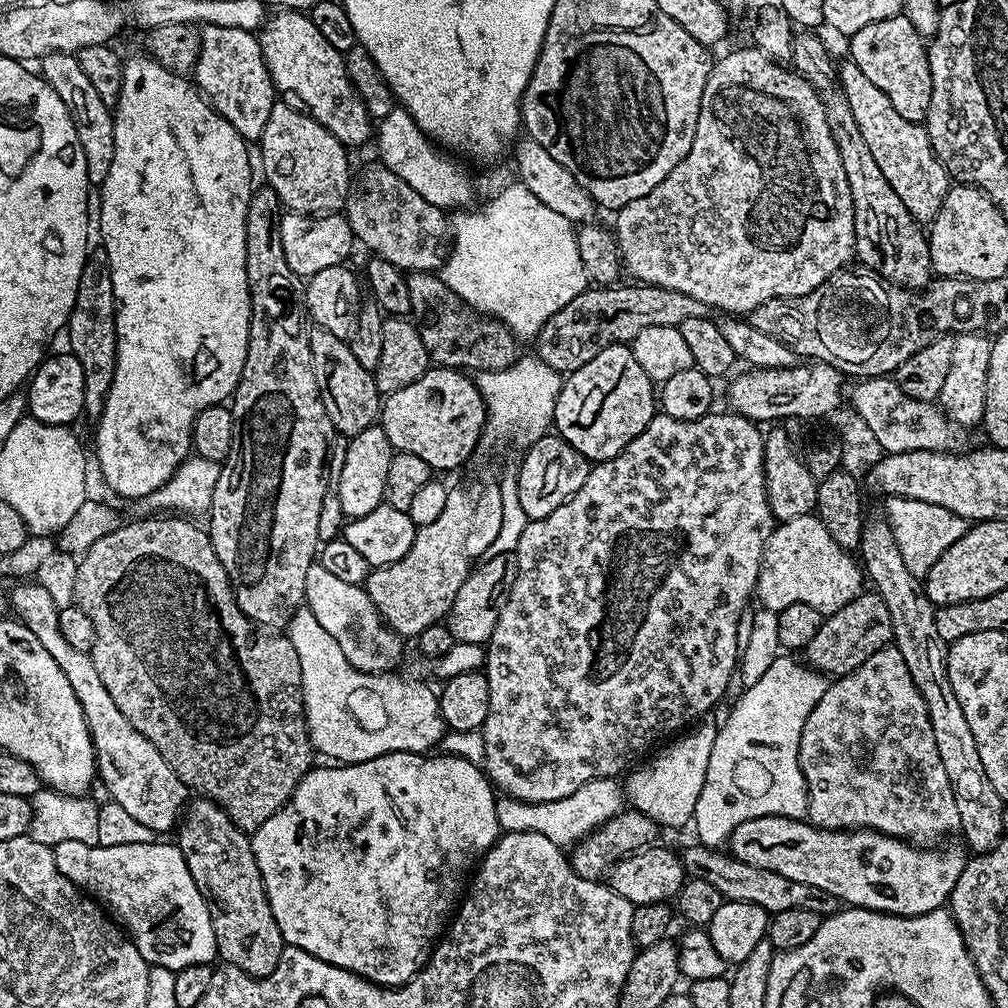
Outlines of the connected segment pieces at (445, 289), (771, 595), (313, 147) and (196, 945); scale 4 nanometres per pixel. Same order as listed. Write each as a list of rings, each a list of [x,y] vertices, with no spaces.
[[[409,272],[407,277],[412,299],[410,316],[420,330],[422,346],[426,346],[426,354],[433,365],[479,374],[497,372],[516,363],[518,340],[508,325],[471,308],[465,300],[458,298],[458,294],[454,294],[454,290],[450,290],[450,286],[446,286],[436,272]]]
[[[819,515],[790,518],[777,523],[776,527],[772,529],[768,544],[764,548],[755,595],[758,600],[761,600],[759,603],[763,607],[777,614],[786,606],[795,604],[814,606],[814,610],[818,610],[822,614],[829,614],[838,611],[842,606],[846,606],[846,602],[855,600],[860,595],[862,591],[860,576],[862,580],[862,568],[854,559],[853,553],[847,548],[838,546],[838,542],[834,542],[834,538],[830,538],[826,526],[822,526]]]
[[[277,102],[270,110],[266,130],[262,130],[260,135],[258,164],[264,167],[267,187],[276,191],[287,211],[301,212],[307,216],[339,213],[346,202],[353,178],[353,173],[348,172],[349,149],[307,111],[296,108]]]
[[[58,842],[52,853],[58,870],[66,874],[70,882],[91,894],[113,913],[117,912],[115,915],[122,921],[138,954],[142,954],[149,966],[168,968],[178,973],[186,966],[212,964],[217,959],[208,904],[194,878],[190,878],[186,858],[175,843],[102,846],[86,842]]]

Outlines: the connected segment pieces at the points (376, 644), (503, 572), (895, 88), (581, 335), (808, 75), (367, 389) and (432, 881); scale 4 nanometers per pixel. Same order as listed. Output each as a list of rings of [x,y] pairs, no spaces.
[[[313,562],[310,570],[306,570],[304,604],[312,611],[314,618],[318,618],[326,634],[330,634],[330,638],[342,646],[342,654],[346,654],[359,672],[384,674],[395,669],[392,667],[399,662],[405,641],[385,624],[367,587],[342,582],[335,574],[328,573],[326,566]]]
[[[506,552],[503,556],[488,556],[473,567],[466,582],[462,582],[462,590],[458,590],[458,598],[454,598],[454,606],[446,617],[446,625],[456,642],[487,645],[494,634],[494,626],[498,626],[498,614],[510,598],[514,578],[518,578],[515,552]]]
[[[902,14],[882,22],[870,22],[870,26],[862,26],[862,30],[850,37],[850,44],[850,58],[858,70],[862,70],[862,74],[866,74],[866,78],[870,78],[870,82],[874,82],[874,86],[890,98],[894,110],[915,124],[927,121],[932,93],[932,65],[925,37],[914,30],[914,22]]]
[[[636,282],[617,283],[615,286],[588,286],[579,292],[558,314],[554,314],[543,324],[534,337],[535,355],[546,366],[556,372],[567,374],[586,366],[590,358],[602,354],[611,344],[628,344],[646,326],[670,326],[679,328],[686,318],[708,316],[708,305],[674,290],[659,288],[653,284]]]
[[[800,30],[793,35],[790,64],[796,75],[803,77],[816,91],[824,107],[826,126],[830,126],[830,134],[838,146],[854,203],[855,257],[865,269],[875,271],[889,284],[908,291],[921,291],[931,283],[933,273],[927,233],[921,230],[921,223],[903,205],[902,198],[891,189],[870,146],[863,141],[862,132],[851,113],[850,102],[840,85],[837,61],[832,61],[827,46],[816,35],[812,30]]]
[[[313,327],[308,333],[310,358],[316,367],[316,388],[326,406],[333,429],[344,438],[362,434],[362,430],[373,427],[380,418],[382,393],[376,388],[376,377],[366,370],[366,366],[354,358],[352,345],[348,340],[334,338],[326,330]]]
[[[391,752],[357,764],[328,766],[332,768],[313,767],[300,779],[288,803],[270,818],[266,818],[266,822],[262,822],[256,832],[251,833],[254,862],[258,862],[270,910],[278,922],[278,930],[287,947],[306,950],[306,954],[314,954],[314,958],[322,958],[322,962],[330,962],[342,970],[350,970],[363,980],[381,984],[384,988],[398,988],[401,984],[410,982],[424,969],[434,945],[465,895],[466,885],[474,869],[484,853],[492,849],[497,836],[502,832],[500,816],[496,813],[498,796],[483,767],[461,756],[432,755],[436,754]]]

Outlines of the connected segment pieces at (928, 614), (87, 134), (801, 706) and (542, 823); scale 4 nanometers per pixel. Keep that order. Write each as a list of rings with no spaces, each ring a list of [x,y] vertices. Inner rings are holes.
[[[865,519],[858,560],[867,579],[868,576],[872,579],[871,587],[882,598],[882,602],[886,602],[886,610],[890,610],[892,644],[898,654],[902,654],[902,662],[906,662],[906,670],[910,678],[914,678],[914,686],[918,686],[918,694],[922,694],[922,702],[926,702],[934,730],[934,742],[938,742],[938,756],[942,758],[942,766],[946,766],[946,778],[950,778],[950,786],[954,790],[954,802],[958,806],[960,819],[959,831],[964,832],[963,843],[969,849],[972,847],[973,853],[988,852],[998,846],[1006,830],[1006,801],[998,794],[998,790],[994,790],[990,778],[986,778],[982,758],[978,758],[974,733],[966,723],[966,714],[962,714],[962,706],[954,695],[954,686],[950,686],[948,645],[938,635],[937,605],[930,602],[923,579],[910,574],[910,566],[906,566],[902,550],[898,550],[898,538],[894,538],[887,519]]]
[[[51,52],[38,61],[39,75],[66,102],[66,110],[74,122],[82,154],[86,154],[86,174],[89,185],[99,186],[104,183],[106,174],[110,174],[110,162],[114,162],[114,112],[98,98],[94,85],[86,79],[82,66],[78,66],[75,55],[70,52]]]
[[[791,655],[777,656],[774,666],[770,666],[758,682],[743,689],[744,693],[729,710],[724,725],[721,723],[716,729],[714,750],[710,750],[710,766],[706,766],[706,782],[692,815],[696,824],[695,839],[706,847],[719,849],[727,845],[733,830],[742,826],[742,822],[750,822],[750,818],[785,816],[788,820],[803,821],[808,815],[808,787],[800,769],[802,726],[806,726],[810,710],[814,710],[822,694],[826,694],[829,681],[814,668],[805,666],[799,660],[800,665],[788,656]]]
[[[615,779],[591,780],[586,786],[578,786],[574,794],[566,798],[558,798],[554,802],[538,802],[537,804],[513,803],[511,827],[518,832],[537,832],[546,834],[550,842],[561,846],[575,846],[595,828],[601,828],[607,820],[614,818],[625,807],[626,796],[616,785]]]

